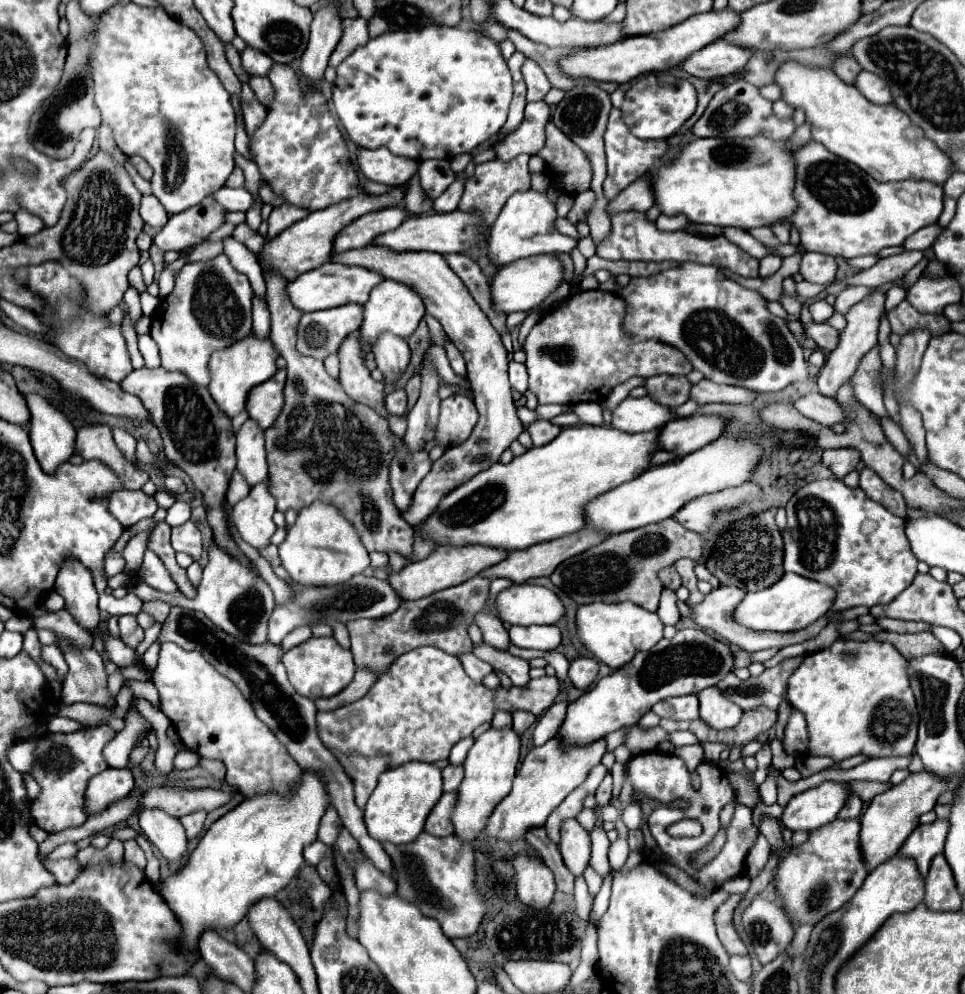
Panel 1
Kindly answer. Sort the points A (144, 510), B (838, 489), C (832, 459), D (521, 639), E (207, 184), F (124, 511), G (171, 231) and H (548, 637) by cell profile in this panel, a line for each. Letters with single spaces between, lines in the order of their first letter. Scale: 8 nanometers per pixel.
A F
B
C
D H
E
G

